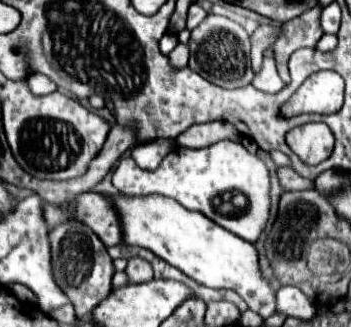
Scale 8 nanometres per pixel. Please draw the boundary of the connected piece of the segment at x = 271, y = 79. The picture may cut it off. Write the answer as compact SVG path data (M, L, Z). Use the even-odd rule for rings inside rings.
M271 52L265 54L265 58L263 58L263 68L261 68L261 72L253 78L253 86L255 86L257 90L261 90L261 92L267 92L267 94L275 94L275 92L279 92L279 90L285 86L283 80L279 78L277 70L275 70L275 60L273 60Z

